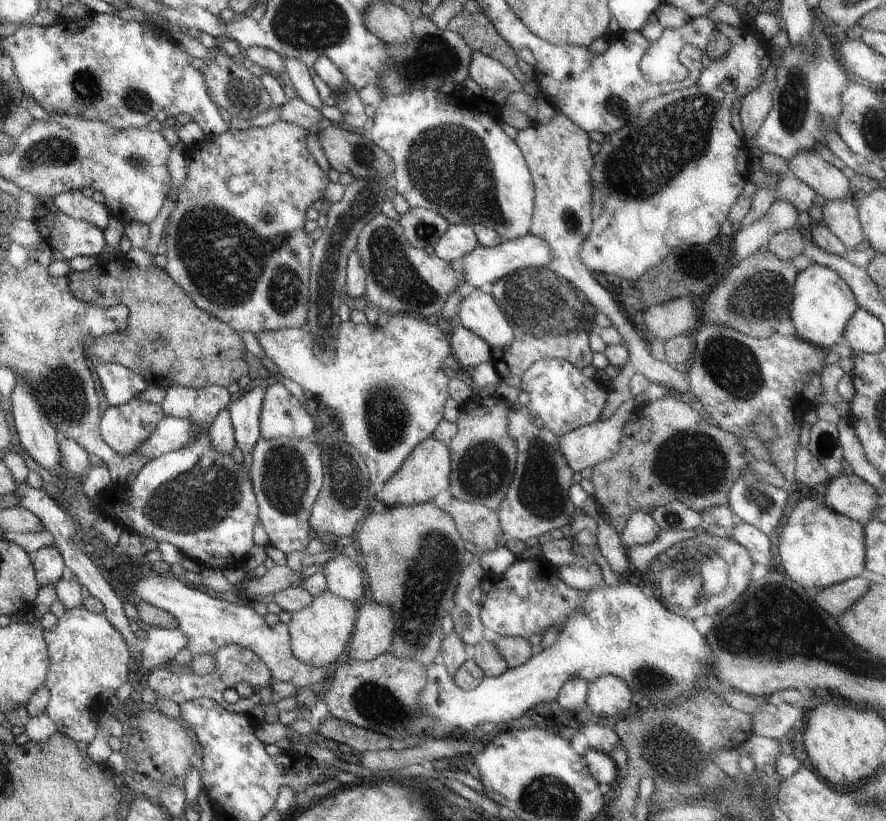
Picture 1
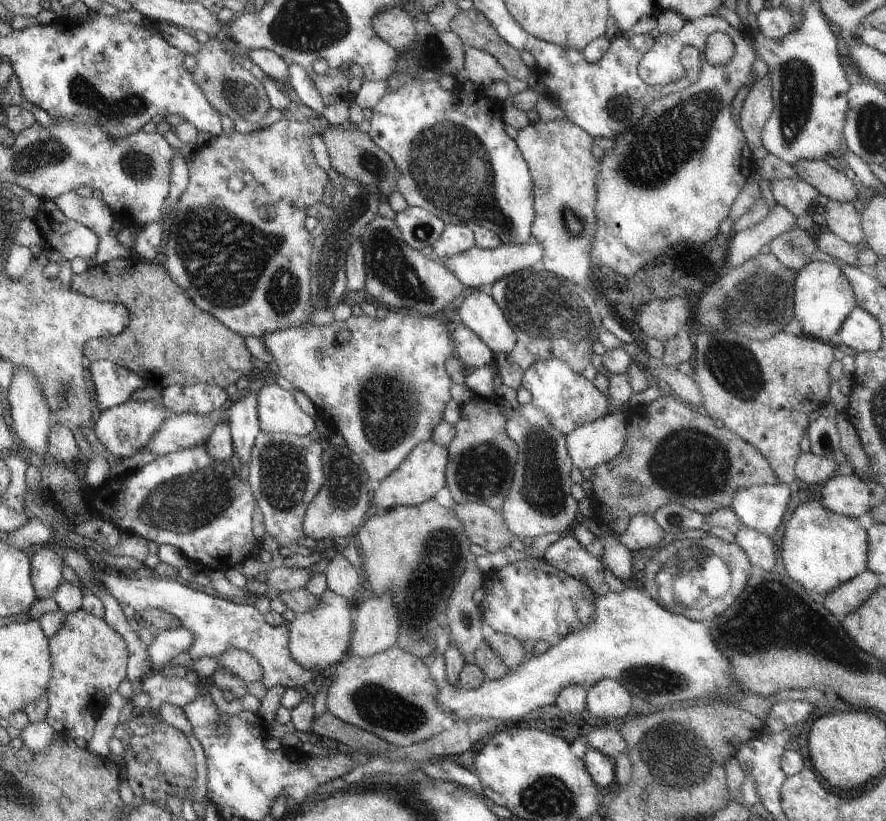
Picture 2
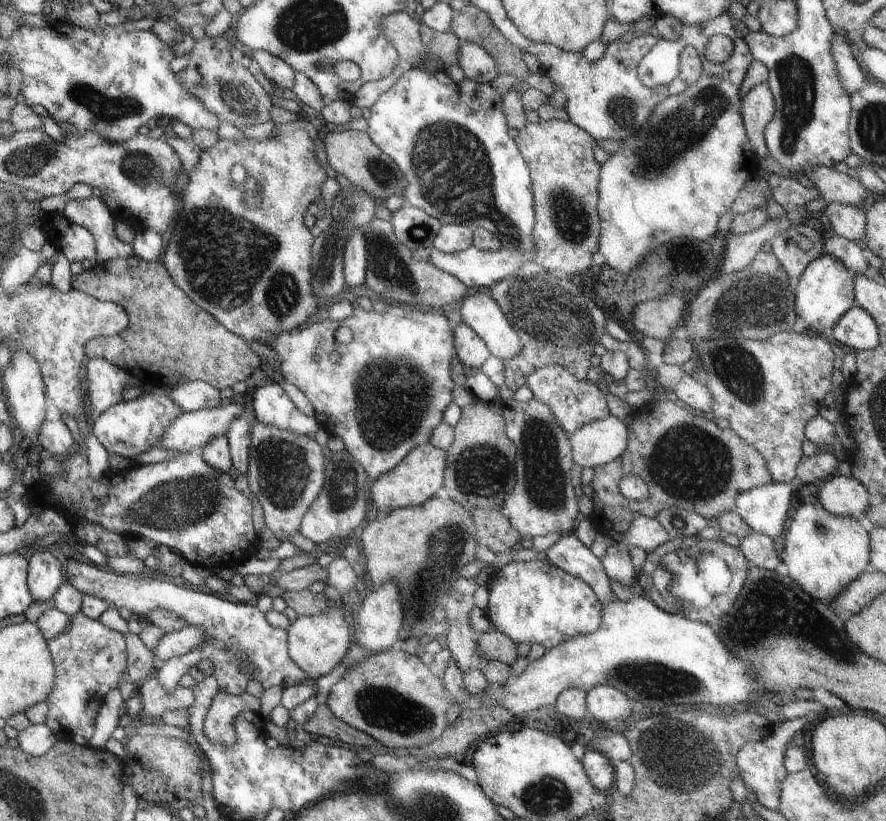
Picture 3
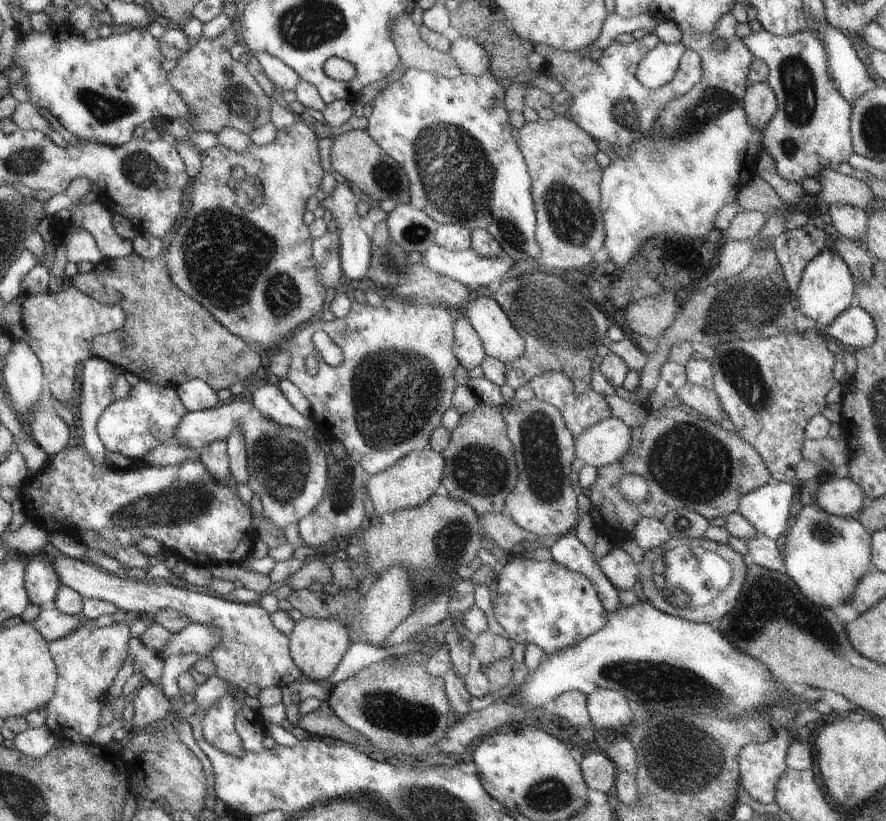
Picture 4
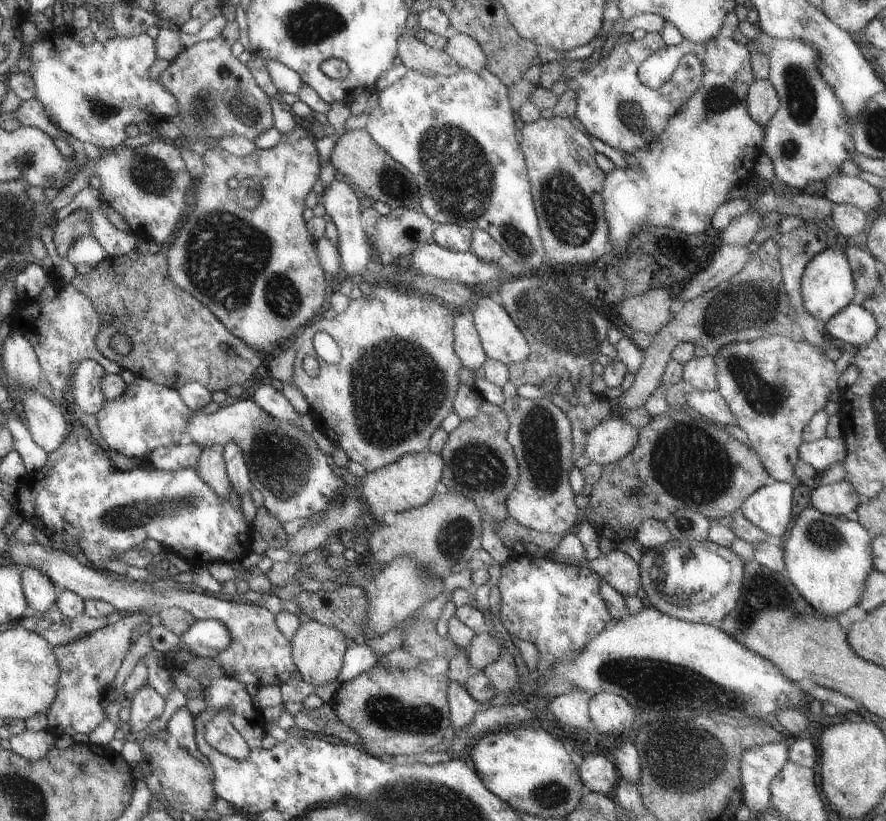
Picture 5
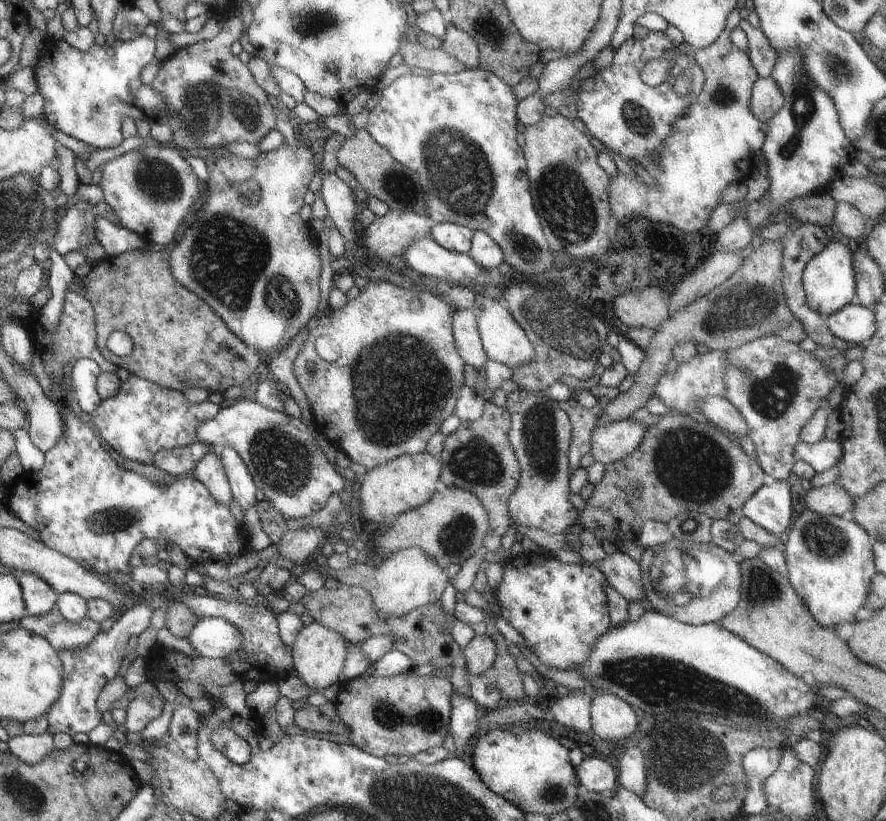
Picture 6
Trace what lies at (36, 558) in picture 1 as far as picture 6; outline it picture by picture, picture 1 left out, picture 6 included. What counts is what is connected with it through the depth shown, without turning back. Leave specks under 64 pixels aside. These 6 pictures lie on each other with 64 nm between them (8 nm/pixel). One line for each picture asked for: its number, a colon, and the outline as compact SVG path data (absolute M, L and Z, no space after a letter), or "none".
2: M41 546L39 550L35 550L29 558L31 562L31 584L35 590L35 598L51 598L57 590L57 586L63 582L63 574L61 574L61 564L63 558L59 554L55 554L51 548Z
3: M51 550L45 552L33 552L27 564L27 588L29 594L39 602L51 602L57 588L63 584L65 576L61 572L59 560L51 554Z
4: M43 550L43 554L31 554L29 562L25 566L25 578L23 578L29 602L39 608L49 608L57 590L59 590L59 578L53 570L53 564Z
5: M23 568L21 570L21 588L25 594L27 606L35 614L43 614L53 608L57 600L57 588L39 568Z
6: M19 574L19 586L21 586L27 616L37 618L37 616L45 616L47 612L55 610L55 602L59 596L39 576Z

